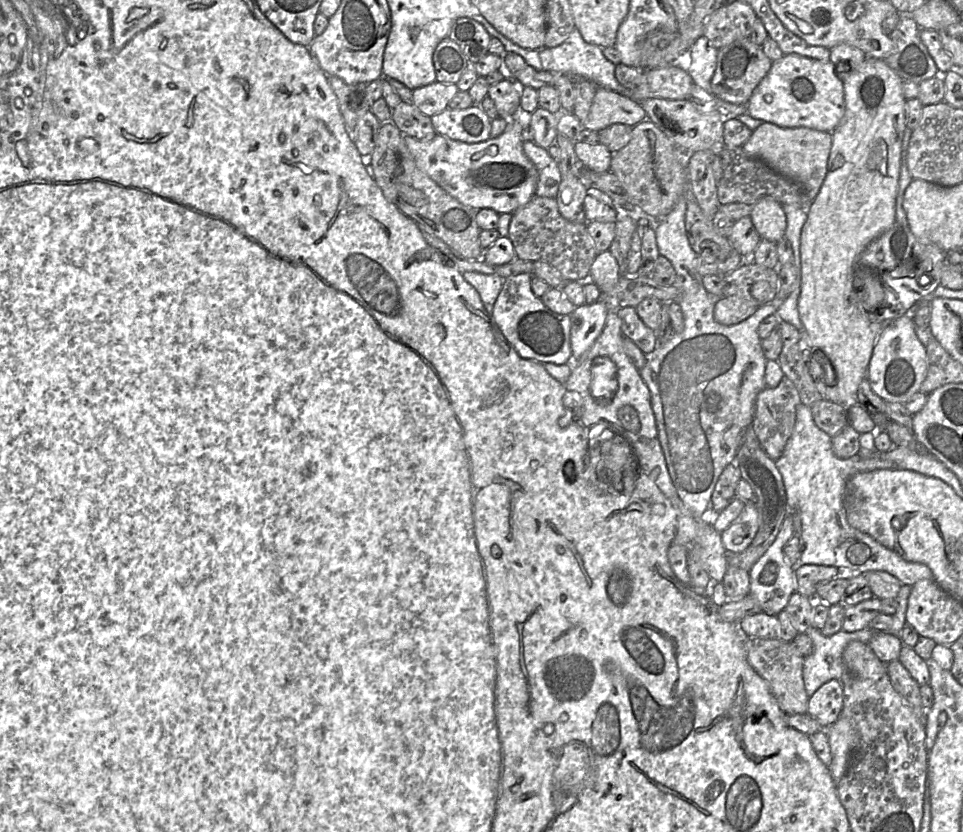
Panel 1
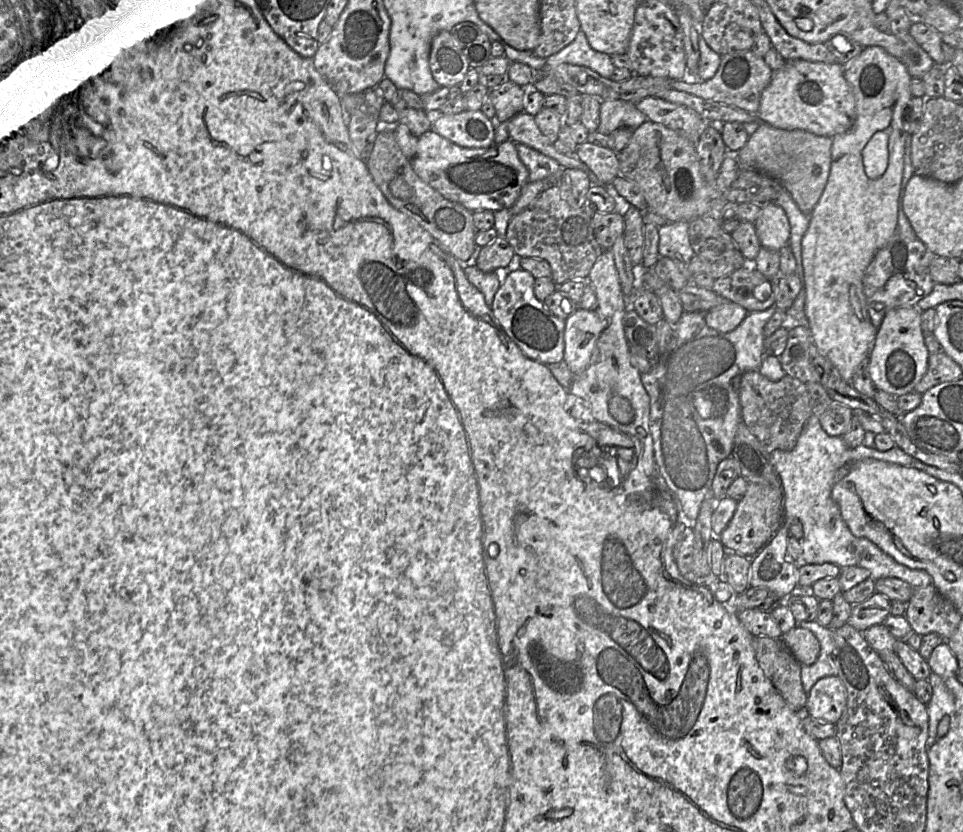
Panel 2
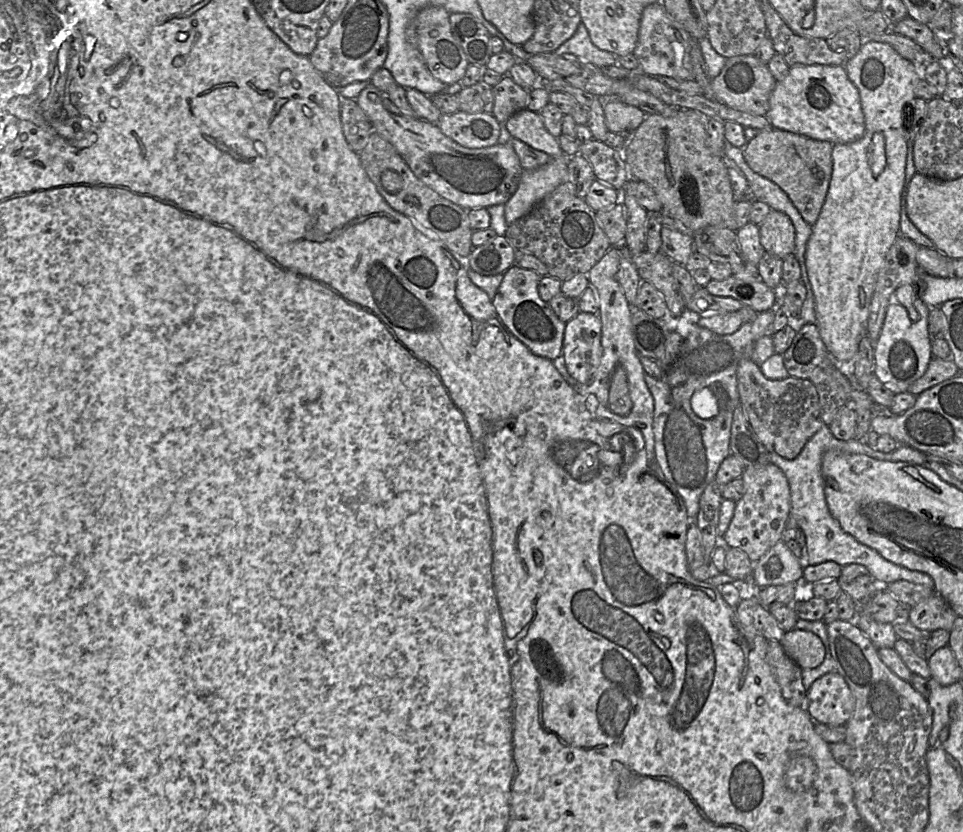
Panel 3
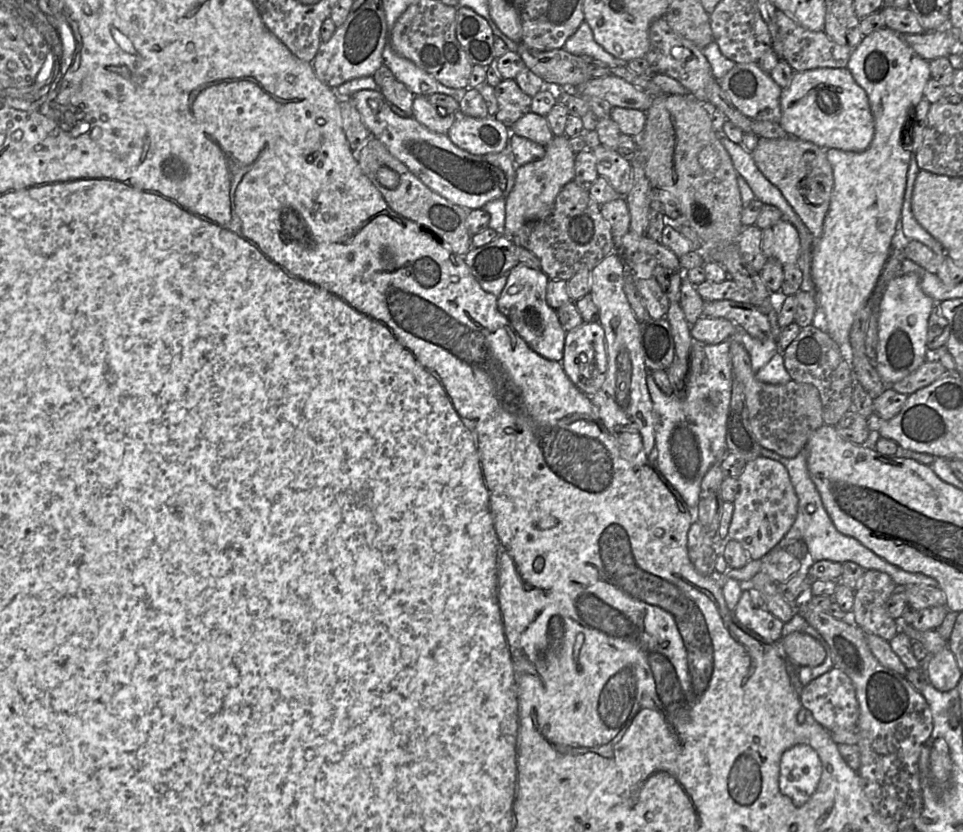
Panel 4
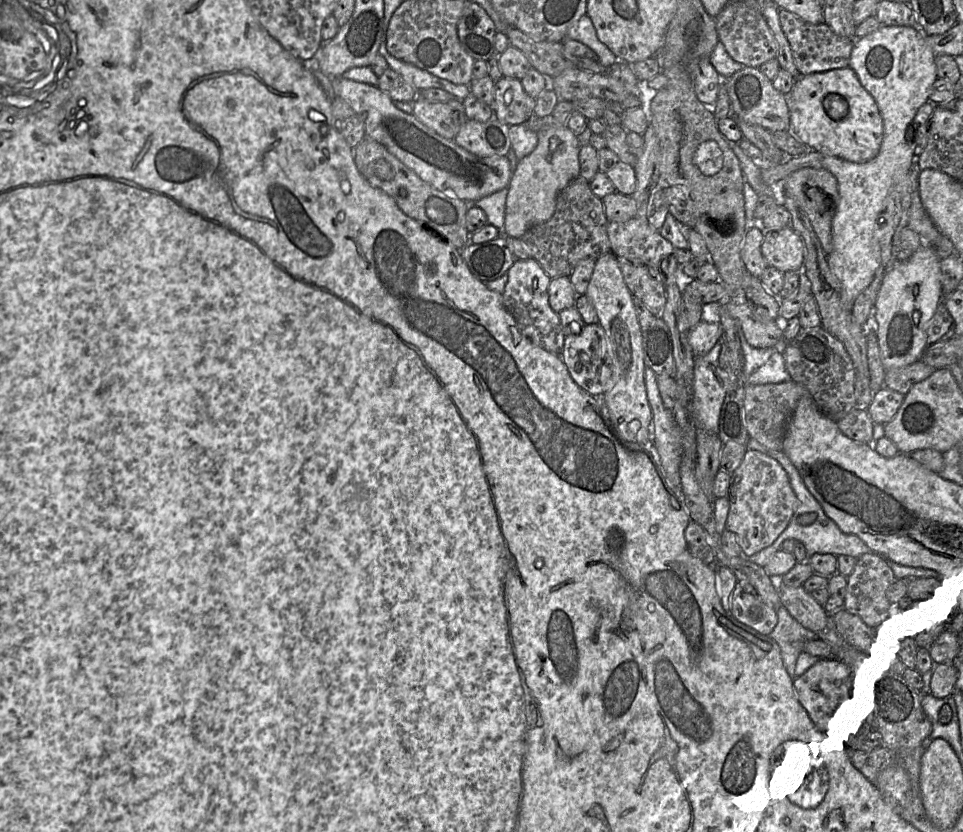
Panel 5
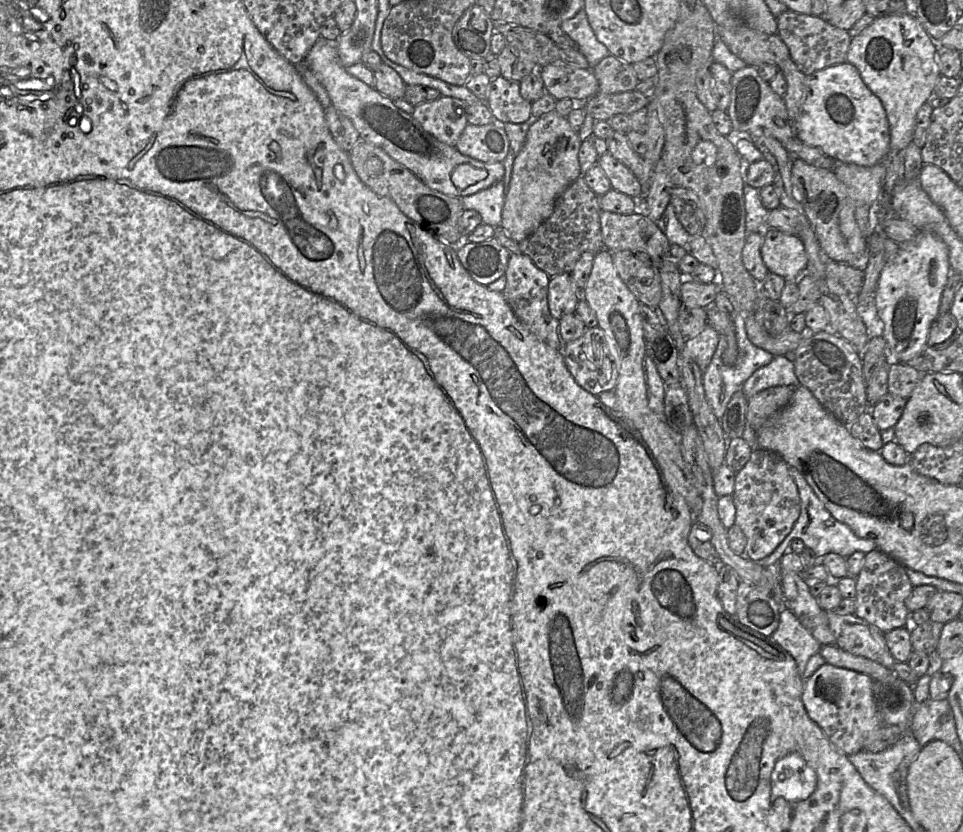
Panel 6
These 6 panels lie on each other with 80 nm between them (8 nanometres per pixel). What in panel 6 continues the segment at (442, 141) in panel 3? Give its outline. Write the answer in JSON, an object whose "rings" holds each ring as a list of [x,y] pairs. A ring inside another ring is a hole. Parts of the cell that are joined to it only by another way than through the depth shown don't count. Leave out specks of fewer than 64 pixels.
{"rings":[[[320,37],[306,55],[304,64],[326,89],[331,104],[352,121],[360,141],[383,149],[431,189],[465,197],[503,180],[503,162],[486,163],[462,155],[455,146],[447,145],[426,132],[412,115],[397,108],[393,100],[349,74],[341,63],[337,41]]]}

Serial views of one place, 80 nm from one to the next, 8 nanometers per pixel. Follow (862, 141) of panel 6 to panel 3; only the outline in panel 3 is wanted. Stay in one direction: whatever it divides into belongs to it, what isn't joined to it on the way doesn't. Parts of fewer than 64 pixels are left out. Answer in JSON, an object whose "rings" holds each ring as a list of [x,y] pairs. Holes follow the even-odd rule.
{"rings":[[[844,65],[790,67],[788,75],[777,82],[770,95],[766,117],[775,128],[832,144],[855,142],[865,132],[860,93],[849,79]]]}

